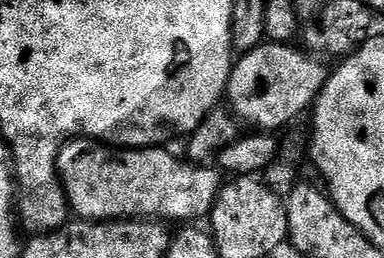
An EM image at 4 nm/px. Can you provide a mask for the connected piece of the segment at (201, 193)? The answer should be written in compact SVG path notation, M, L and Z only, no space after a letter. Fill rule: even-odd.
M85 137L69 139L60 149L56 164L56 179L60 184L61 194L64 196L65 202L70 204L71 212L73 212L79 220L92 223L104 223L120 219L141 219L143 221L167 221L166 219L175 219L175 221L178 222L178 225L186 225L191 221L198 221L198 218L200 218L201 215L202 218L209 216L210 210L213 209L214 202L218 200L218 194L222 191L224 186L224 179L221 179L223 176L219 174L213 166L191 163L182 157L177 159L172 152L165 151L166 149L167 148L162 145L157 147L119 147L117 145L111 145L96 139L88 139Z

